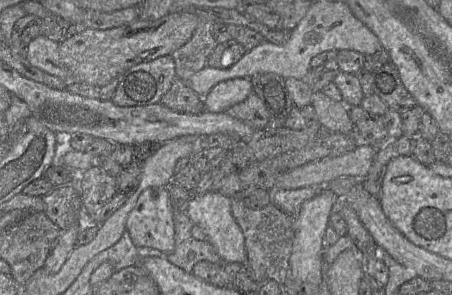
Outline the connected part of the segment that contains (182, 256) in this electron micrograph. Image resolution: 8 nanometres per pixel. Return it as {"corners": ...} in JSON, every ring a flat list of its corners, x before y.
{"corners":[[176,210,175,224,175,249,167,254,167,260,187,273,193,271,194,266,201,261,218,264,229,274,235,275,244,264,223,261,214,247,206,240,197,240,192,235,195,226,186,210]]}

